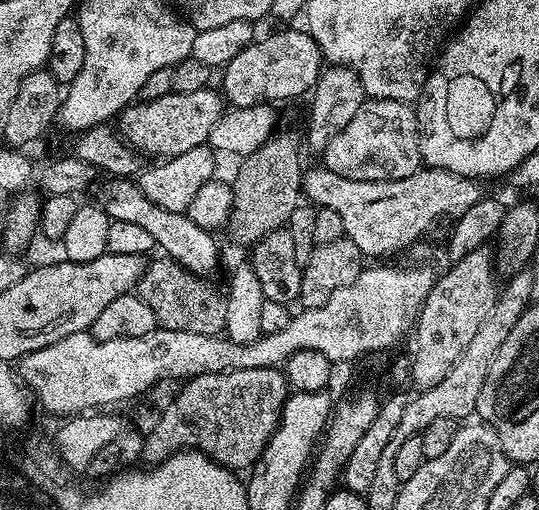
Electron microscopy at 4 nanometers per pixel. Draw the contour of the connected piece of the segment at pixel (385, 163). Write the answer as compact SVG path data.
M374 98L365 101L358 112L354 112L354 120L342 128L326 144L322 152L322 162L330 168L330 172L338 172L338 176L346 176L350 180L402 180L402 176L410 176L415 170L421 169L420 157L420 122L416 118L416 111L407 102L398 100L382 100Z

